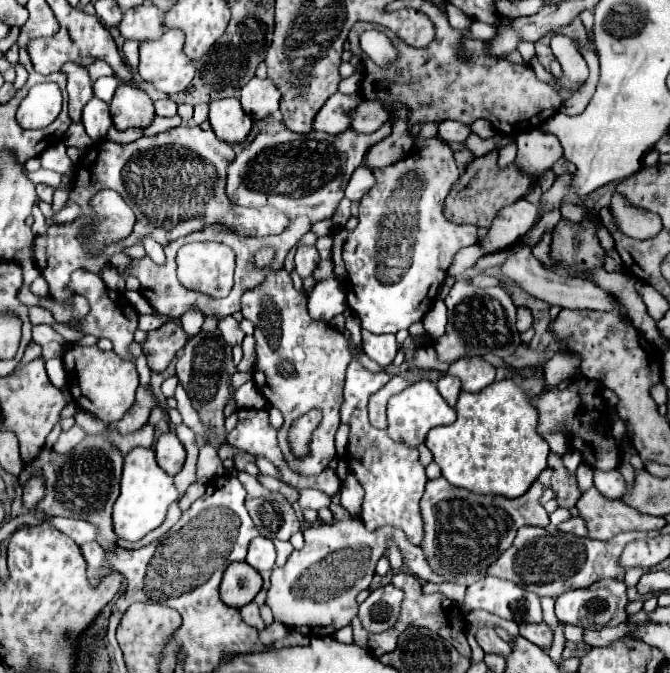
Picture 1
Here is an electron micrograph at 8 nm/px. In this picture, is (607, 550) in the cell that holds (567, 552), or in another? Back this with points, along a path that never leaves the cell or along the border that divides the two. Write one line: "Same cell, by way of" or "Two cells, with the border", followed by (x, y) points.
Same cell, by way of (586, 541)

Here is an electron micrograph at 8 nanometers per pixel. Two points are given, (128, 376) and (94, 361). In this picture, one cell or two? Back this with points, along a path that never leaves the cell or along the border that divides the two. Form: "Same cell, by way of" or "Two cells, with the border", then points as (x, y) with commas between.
Same cell, by way of (122, 378)

